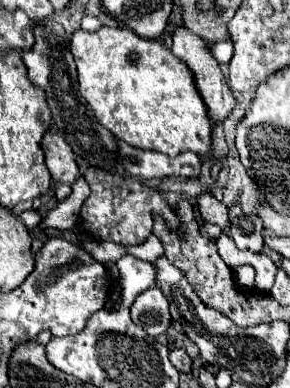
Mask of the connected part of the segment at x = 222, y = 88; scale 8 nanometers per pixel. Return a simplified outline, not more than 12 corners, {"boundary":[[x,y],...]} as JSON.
{"boundary":[[173,28],[173,54],[191,68],[215,122],[235,98],[201,36]]}

